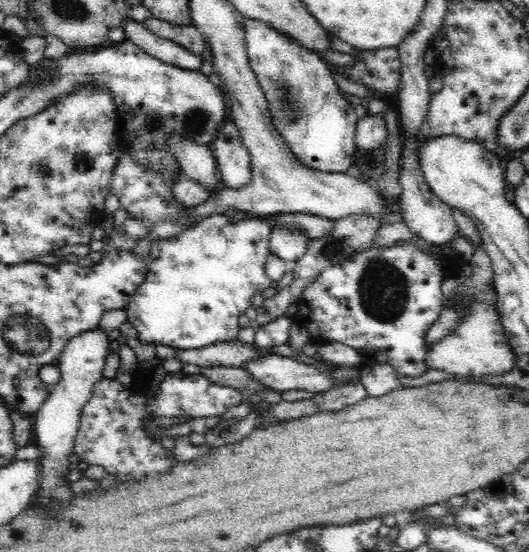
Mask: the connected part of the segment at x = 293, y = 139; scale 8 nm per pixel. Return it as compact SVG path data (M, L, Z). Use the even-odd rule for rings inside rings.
M246 19L245 44L249 68L269 102L269 113L275 117L275 126L295 158L317 171L347 173L357 153L356 123L360 112L343 99L345 94L341 93L325 60L313 51L306 50L301 43L294 42L289 35L274 29L269 23L261 22L261 19Z

